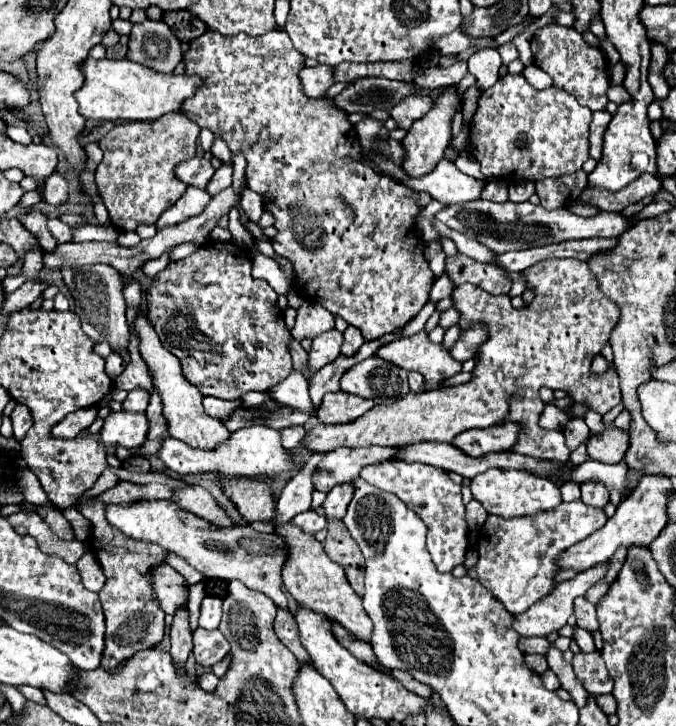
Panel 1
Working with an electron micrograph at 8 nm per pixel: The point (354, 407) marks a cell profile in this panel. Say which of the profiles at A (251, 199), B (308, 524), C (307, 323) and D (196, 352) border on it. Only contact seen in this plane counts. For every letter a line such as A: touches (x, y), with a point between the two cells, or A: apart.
A: apart
B: apart
C: apart
D: apart

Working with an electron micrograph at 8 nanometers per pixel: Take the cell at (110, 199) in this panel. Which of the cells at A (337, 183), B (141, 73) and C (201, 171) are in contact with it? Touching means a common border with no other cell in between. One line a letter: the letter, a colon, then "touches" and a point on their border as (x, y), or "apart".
A: touches (191, 119)
B: touches (148, 120)
C: touches (176, 174)

